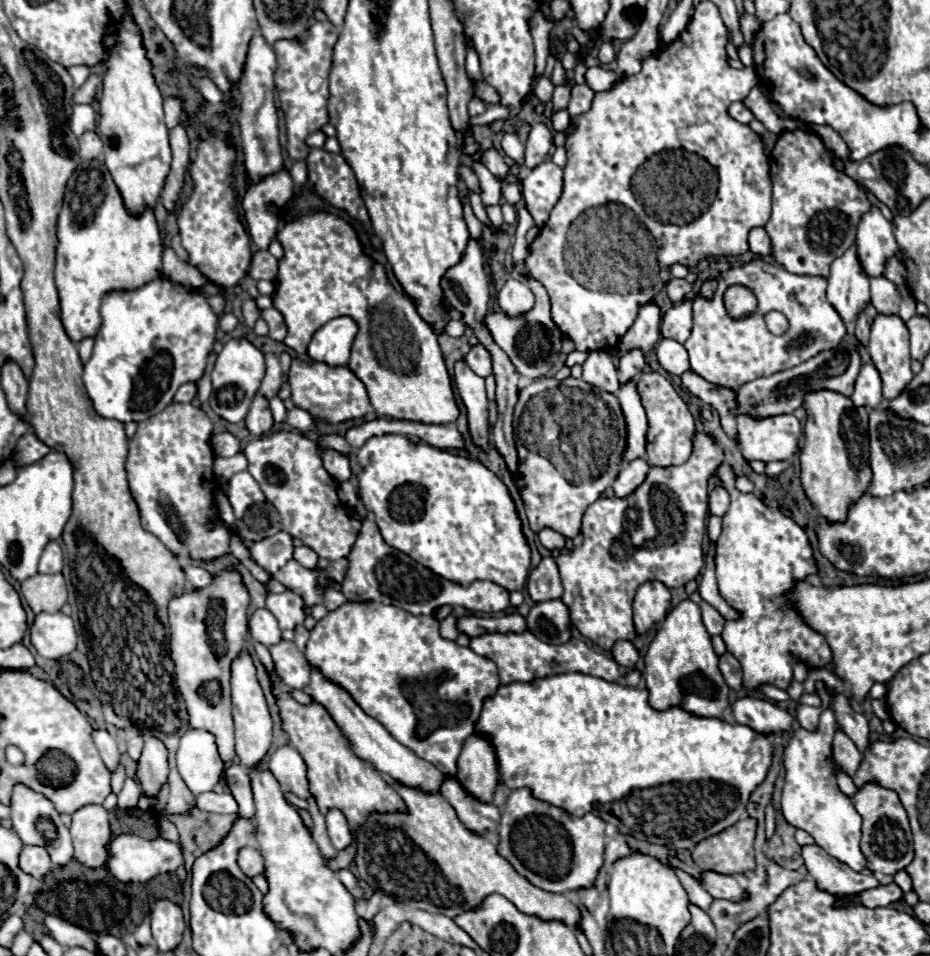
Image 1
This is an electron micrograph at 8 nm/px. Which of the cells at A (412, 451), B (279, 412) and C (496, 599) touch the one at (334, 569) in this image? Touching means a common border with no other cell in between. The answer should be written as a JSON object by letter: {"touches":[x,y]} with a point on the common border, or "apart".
{"A":"apart","B":"apart","C":{"touches":[347,570]}}

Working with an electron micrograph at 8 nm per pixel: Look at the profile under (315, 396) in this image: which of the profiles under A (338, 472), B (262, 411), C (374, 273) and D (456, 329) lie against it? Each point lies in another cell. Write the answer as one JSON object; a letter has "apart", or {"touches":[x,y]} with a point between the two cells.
{"A":"apart","B":"apart","C":{"touches":[363,384]},"D":"apart"}

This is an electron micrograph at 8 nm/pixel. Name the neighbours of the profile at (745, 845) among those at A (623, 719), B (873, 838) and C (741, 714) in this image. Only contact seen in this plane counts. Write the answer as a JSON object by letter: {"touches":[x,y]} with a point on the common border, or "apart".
{"A":{"touches":[717,833]},"B":"apart","C":"apart"}

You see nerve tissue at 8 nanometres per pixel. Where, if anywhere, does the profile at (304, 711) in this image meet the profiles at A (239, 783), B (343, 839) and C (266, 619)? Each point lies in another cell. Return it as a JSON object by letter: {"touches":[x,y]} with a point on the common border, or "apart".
{"A":"apart","B":{"touches":[345,818]},"C":{"touches":[261,644]}}

